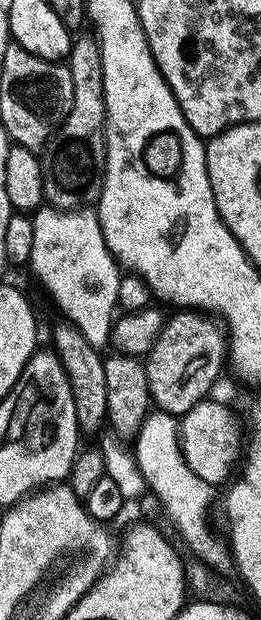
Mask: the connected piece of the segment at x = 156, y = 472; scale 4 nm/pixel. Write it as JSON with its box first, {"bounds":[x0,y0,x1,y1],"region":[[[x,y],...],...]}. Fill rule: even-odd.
{"bounds":[134,411,235,575],"region":[[[159,411],[145,419],[134,441],[134,454],[147,490],[160,501],[171,523],[192,551],[192,557],[213,574],[231,575],[235,572],[233,552],[229,544],[212,532],[210,511],[214,503],[215,486],[198,477],[182,455],[180,421],[177,416]]]}

